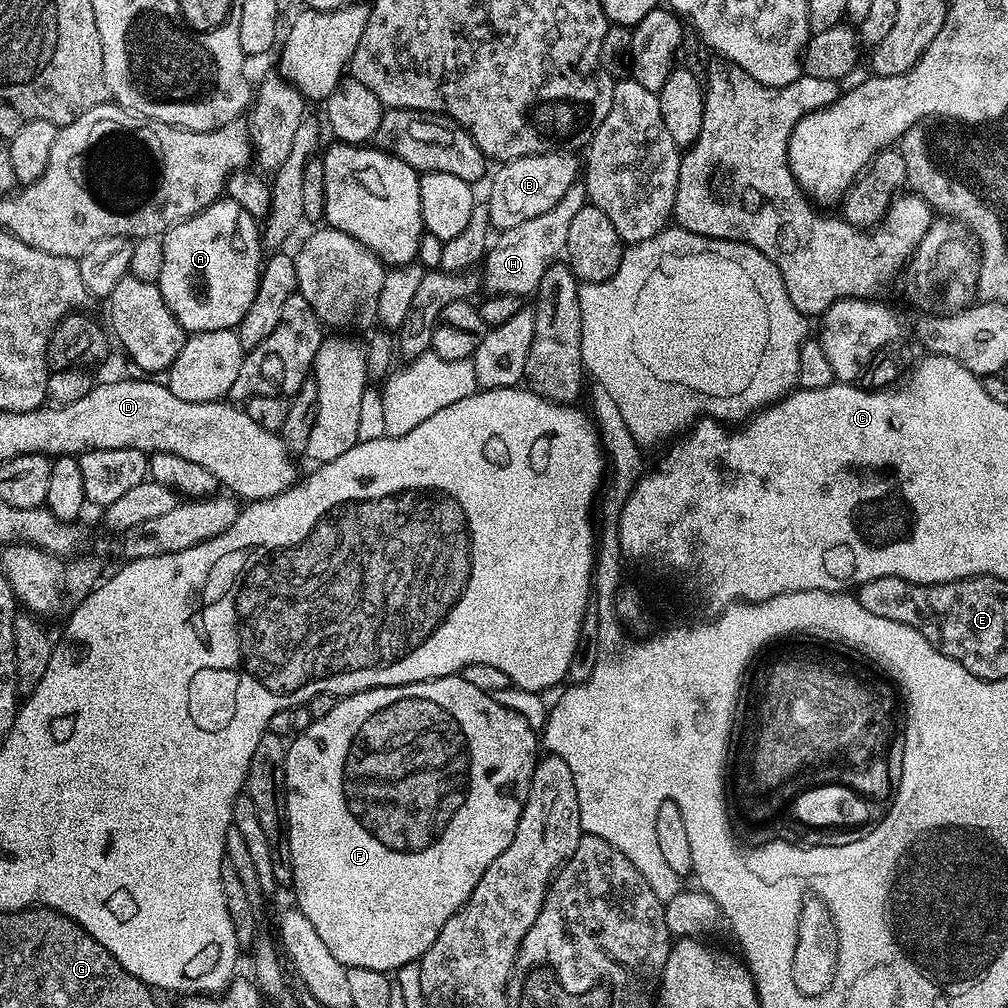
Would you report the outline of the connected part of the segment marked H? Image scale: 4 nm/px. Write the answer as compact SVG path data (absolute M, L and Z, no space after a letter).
M577 182L566 190L566 194L546 214L538 214L538 218L530 218L530 222L522 222L513 228L503 229L499 233L500 241L489 247L482 261L482 288L485 293L514 294L521 298L530 297L537 291L546 270L557 259L556 256L568 247L570 221L578 210L586 203L583 183Z

